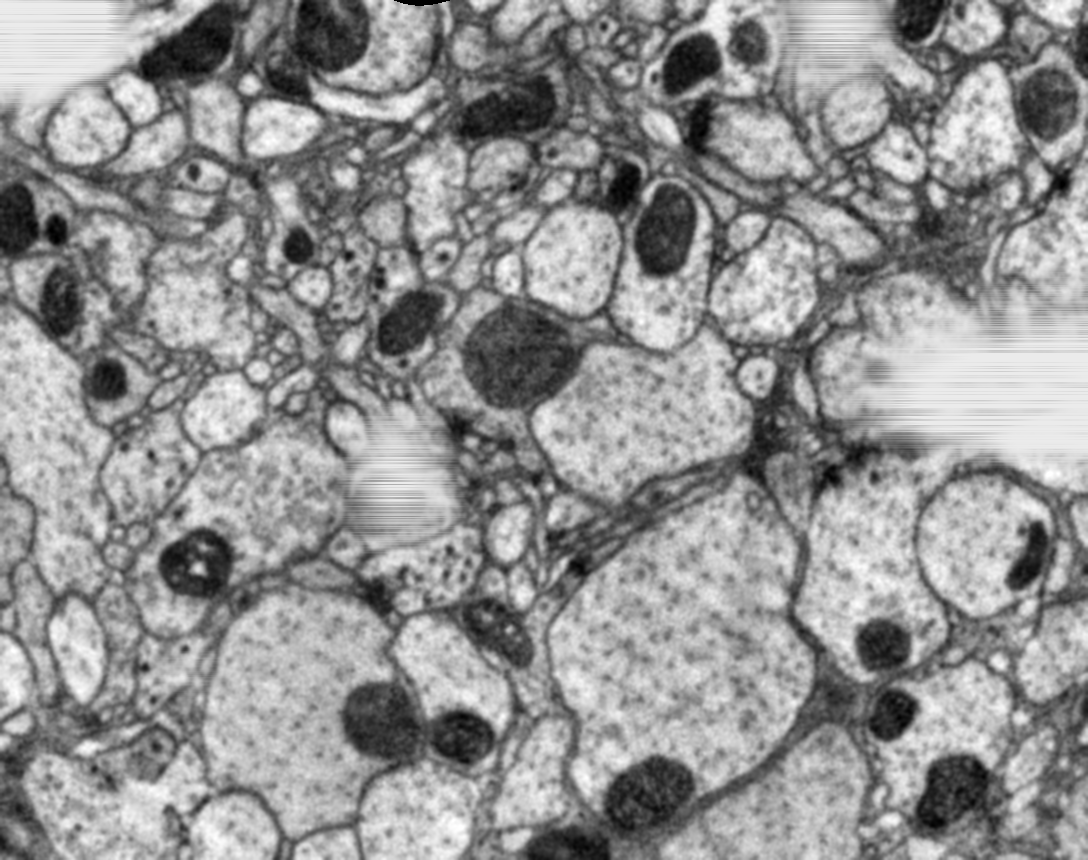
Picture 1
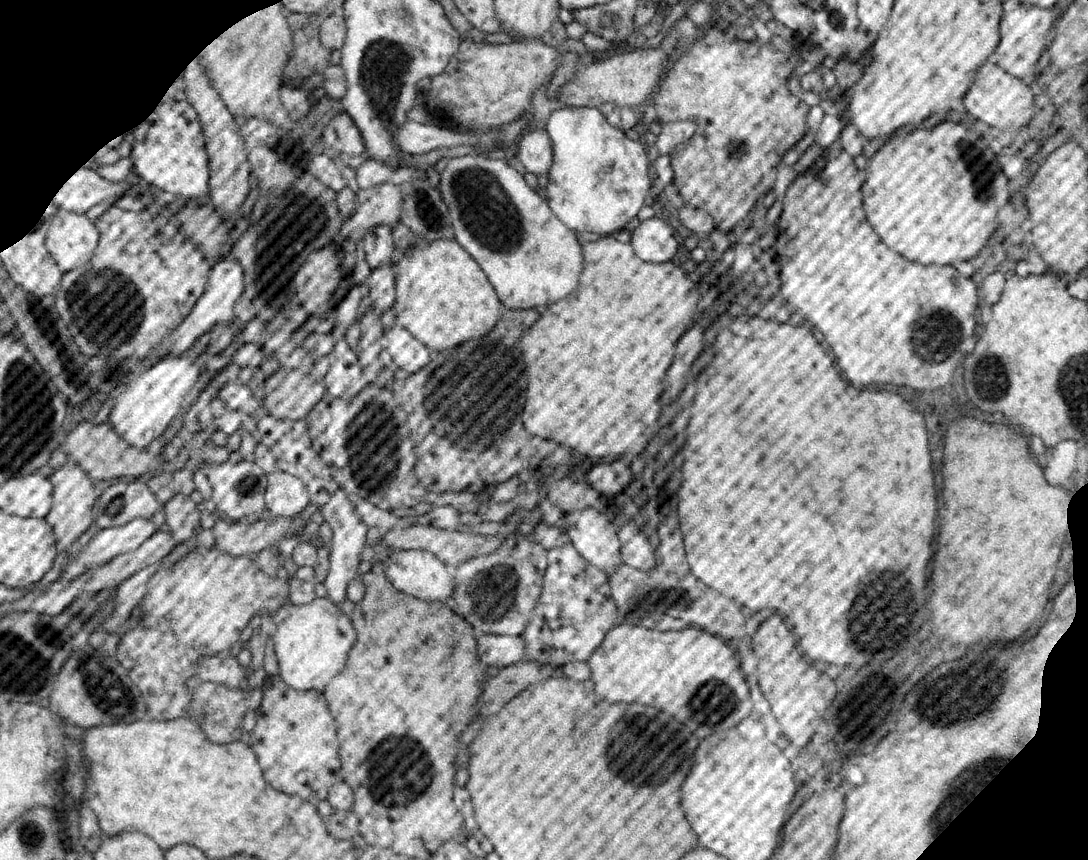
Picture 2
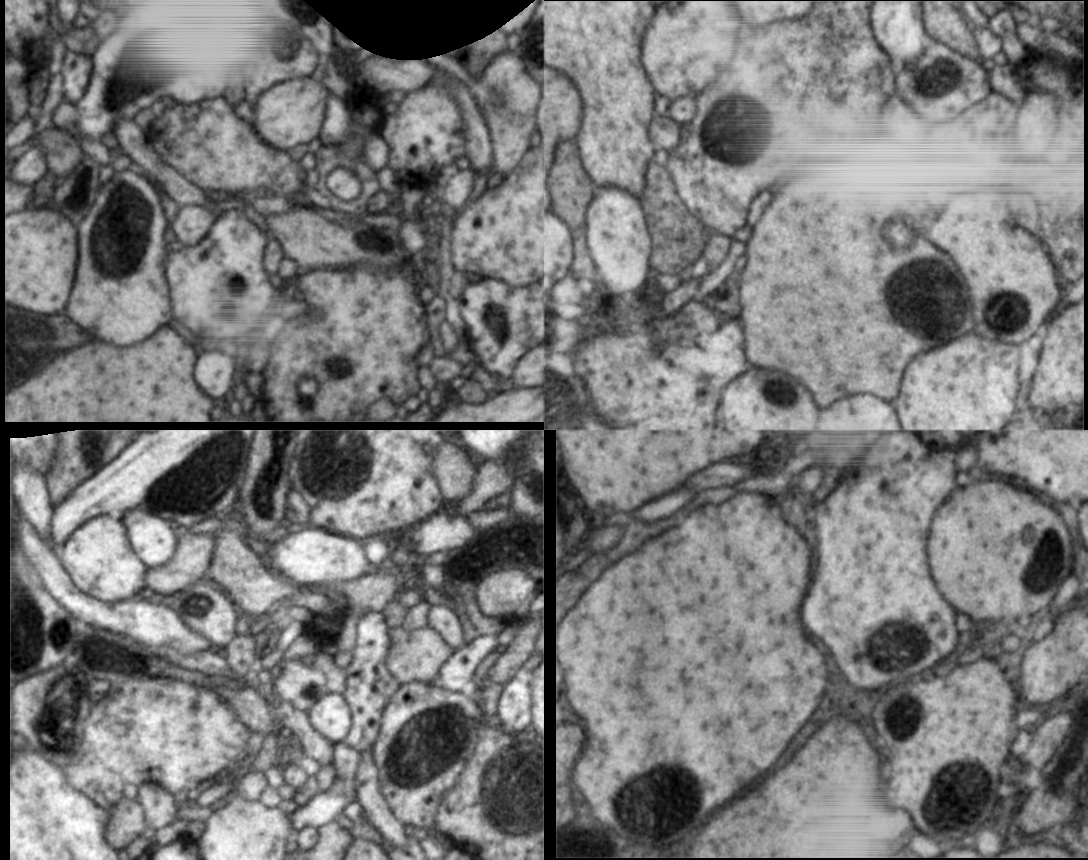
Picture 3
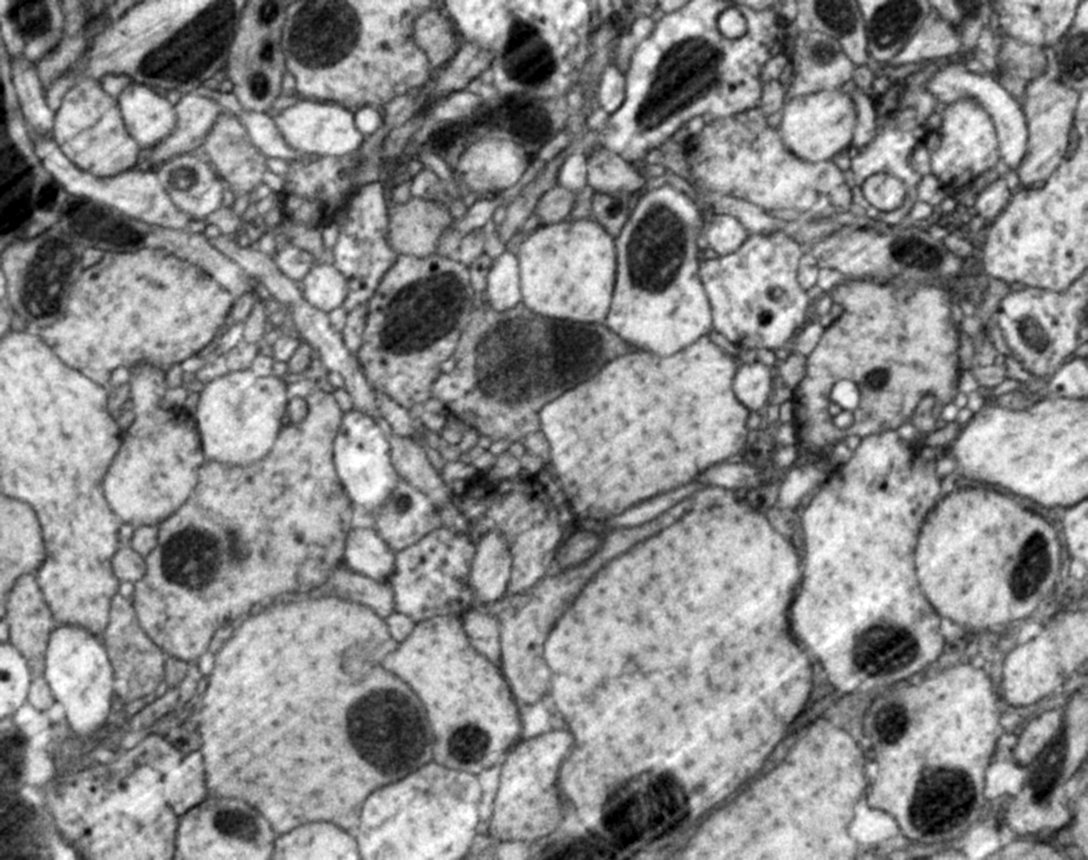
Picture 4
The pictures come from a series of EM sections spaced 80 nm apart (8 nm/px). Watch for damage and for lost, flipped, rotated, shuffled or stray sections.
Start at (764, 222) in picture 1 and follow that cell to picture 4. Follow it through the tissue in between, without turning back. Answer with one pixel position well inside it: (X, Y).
(724, 234)

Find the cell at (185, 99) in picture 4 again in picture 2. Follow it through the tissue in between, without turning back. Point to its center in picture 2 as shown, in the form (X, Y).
(71, 515)

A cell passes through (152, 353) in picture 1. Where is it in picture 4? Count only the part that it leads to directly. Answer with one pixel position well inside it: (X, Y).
(157, 469)

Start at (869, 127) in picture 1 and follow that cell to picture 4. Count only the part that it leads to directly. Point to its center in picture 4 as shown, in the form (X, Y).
(816, 126)

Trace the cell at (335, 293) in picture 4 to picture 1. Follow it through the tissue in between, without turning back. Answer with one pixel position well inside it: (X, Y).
(313, 288)

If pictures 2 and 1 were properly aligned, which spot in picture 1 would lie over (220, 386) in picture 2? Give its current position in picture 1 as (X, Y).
(351, 166)

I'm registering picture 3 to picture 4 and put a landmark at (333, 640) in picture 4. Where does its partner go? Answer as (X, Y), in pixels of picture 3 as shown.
(873, 211)

